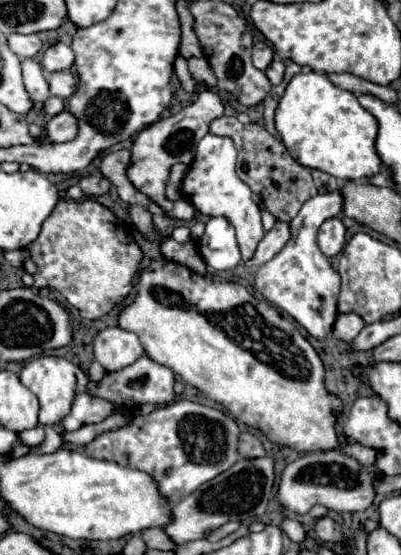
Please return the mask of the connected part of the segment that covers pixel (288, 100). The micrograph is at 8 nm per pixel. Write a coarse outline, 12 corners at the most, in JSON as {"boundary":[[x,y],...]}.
{"boundary":[[297,74],[275,124],[339,180],[379,174],[377,120],[325,74]]}

